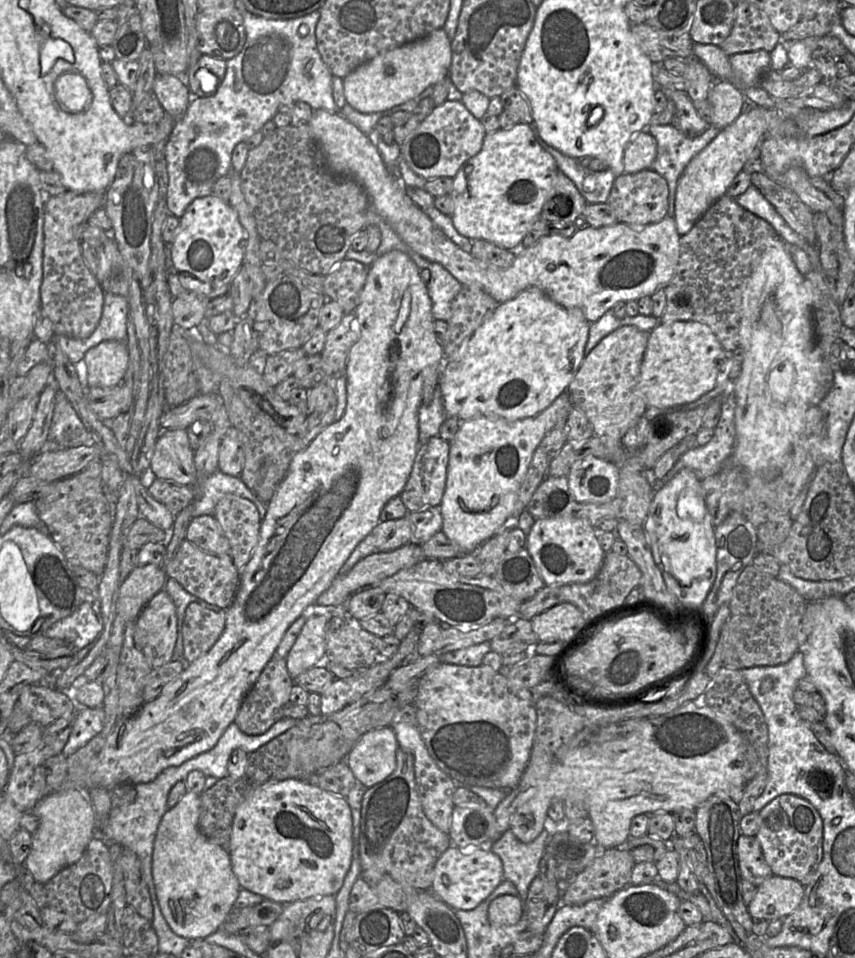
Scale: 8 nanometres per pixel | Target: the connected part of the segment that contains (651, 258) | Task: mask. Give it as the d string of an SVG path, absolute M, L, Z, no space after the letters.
M325 109L313 111L309 127L318 146L322 163L329 173L338 178L349 178L357 181L365 190L369 207L382 217L398 236L422 257L440 263L462 285L476 285L491 295L498 303L503 303L522 291L536 287L544 292L558 305L572 310L579 310L584 318L592 323L619 301L638 301L644 296L651 296L663 288L673 277L679 259L679 241L673 216L665 216L657 223L645 226L631 226L616 223L612 226L594 228L582 226L577 228L571 237L550 235L541 237L533 246L517 249L512 265L506 269L490 267L475 259L470 252L465 252L453 243L417 206L406 192L406 184L395 178L385 166L377 147L370 137L360 131L353 123L341 114Z

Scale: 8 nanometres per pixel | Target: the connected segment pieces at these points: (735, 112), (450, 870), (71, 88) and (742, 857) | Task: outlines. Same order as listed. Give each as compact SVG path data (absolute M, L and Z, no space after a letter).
M715 81L707 100L710 103L710 125L720 130L733 123L746 108L742 92L727 81Z
M449 846L434 867L430 891L454 910L472 910L485 900L504 880L503 863L486 846L461 849Z
M77 72L61 74L54 88L58 102L69 112L82 112L92 101L92 93L86 79Z
M741 835L737 841L737 853L742 879L759 886L764 880L774 875L765 861L761 845L756 837Z

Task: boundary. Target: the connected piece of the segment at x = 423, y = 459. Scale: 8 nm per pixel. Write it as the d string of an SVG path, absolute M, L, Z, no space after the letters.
M438 435L419 446L410 477L401 492L409 512L441 504L446 488L449 451L449 442Z

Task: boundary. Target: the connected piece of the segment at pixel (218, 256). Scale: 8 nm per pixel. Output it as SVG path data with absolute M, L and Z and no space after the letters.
M214 194L194 199L180 217L178 232L169 246L172 271L188 291L207 298L227 292L243 265L246 231L237 211Z

